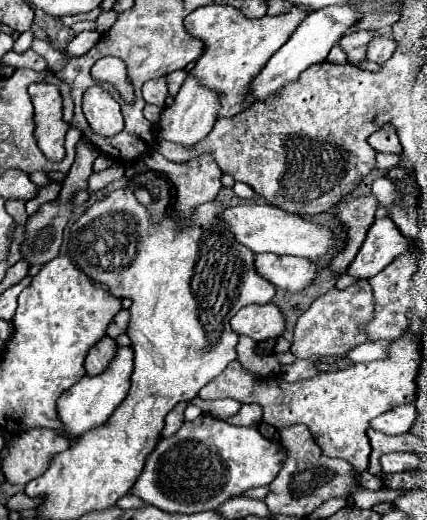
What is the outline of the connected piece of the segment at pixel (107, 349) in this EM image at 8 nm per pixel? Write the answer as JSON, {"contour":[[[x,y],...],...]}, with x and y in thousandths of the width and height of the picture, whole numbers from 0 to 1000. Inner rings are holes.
{"contour":[[[244,646],[244,654],[234,654],[234,662],[225,662],[225,669],[215,669],[201,685],[201,719],[206,723],[230,723],[234,715],[248,715],[253,700],[267,692],[276,673],[276,662]]]}

